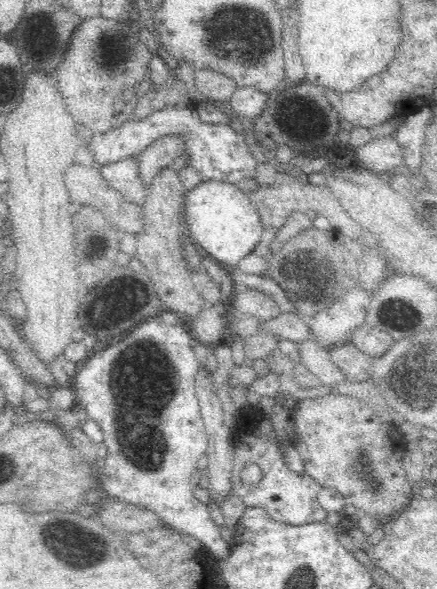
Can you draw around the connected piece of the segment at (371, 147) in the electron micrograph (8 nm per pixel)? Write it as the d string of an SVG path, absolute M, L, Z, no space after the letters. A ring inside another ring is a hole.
M384 135L354 148L356 166L370 170L376 176L390 169L398 169L402 160L402 147L397 137Z

